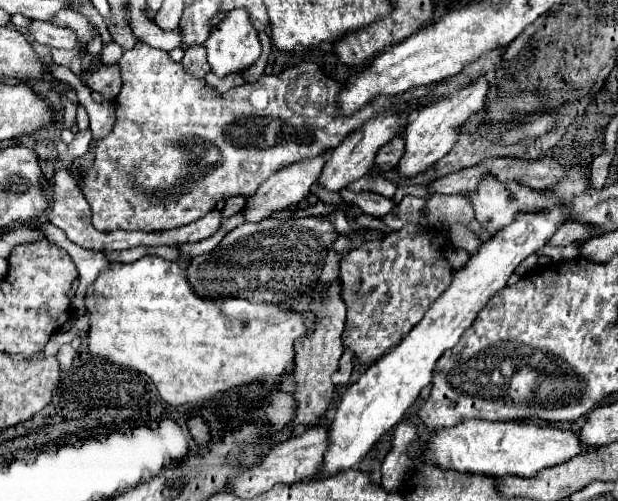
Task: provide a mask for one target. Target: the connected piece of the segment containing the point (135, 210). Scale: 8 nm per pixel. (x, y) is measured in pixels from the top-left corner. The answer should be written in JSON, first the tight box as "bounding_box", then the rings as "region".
{"bounding_box":[83,41,397,231],"region":[[[141,41],[135,43],[133,49],[125,51],[125,55],[121,57],[119,61],[119,67],[121,67],[121,75],[123,75],[123,89],[121,93],[117,95],[117,121],[115,121],[115,127],[113,131],[103,137],[95,149],[95,161],[93,161],[93,167],[91,171],[87,173],[85,181],[83,181],[83,195],[87,199],[87,203],[91,205],[91,211],[93,211],[93,225],[101,231],[117,231],[117,229],[123,229],[123,231],[167,231],[167,229],[177,229],[181,225],[187,225],[191,221],[197,221],[199,217],[207,215],[219,201],[227,201],[229,197],[235,197],[235,195],[245,195],[245,197],[251,197],[251,193],[255,193],[255,189],[259,189],[259,185],[263,181],[267,181],[273,173],[277,173],[281,167],[289,165],[289,163],[295,163],[299,159],[305,159],[305,157],[315,157],[323,151],[329,151],[329,149],[335,149],[349,133],[353,133],[355,129],[359,129],[363,123],[367,123],[371,117],[375,117],[375,113],[383,113],[383,111],[389,111],[389,107],[393,105],[395,97],[397,95],[391,95],[391,97],[373,97],[373,101],[369,105],[365,105],[363,109],[355,111],[351,117],[347,115],[339,115],[339,109],[337,109],[337,95],[339,91],[343,91],[343,87],[329,79],[317,63],[313,61],[303,61],[295,67],[289,67],[285,71],[281,71],[279,75],[263,75],[257,83],[245,83],[241,87],[233,87],[231,91],[227,91],[225,95],[209,89],[205,85],[203,79],[195,79],[191,77],[189,73],[183,71],[183,65],[181,63],[173,63],[169,59],[169,55],[161,49],[153,49]]]}

